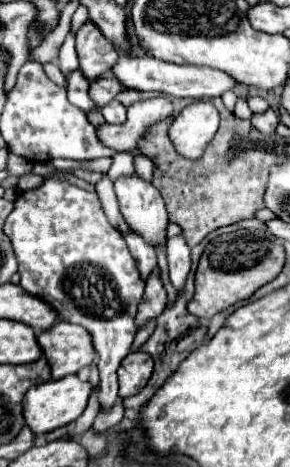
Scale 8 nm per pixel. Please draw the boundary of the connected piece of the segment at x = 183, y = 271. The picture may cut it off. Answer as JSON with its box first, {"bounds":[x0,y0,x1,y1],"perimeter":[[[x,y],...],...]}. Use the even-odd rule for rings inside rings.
{"bounds":[167,237,191,293],"perimeter":[[[173,237],[167,241],[167,257],[169,257],[169,277],[177,293],[183,291],[189,269],[191,269],[191,257],[189,247],[185,245],[183,237]]]}

